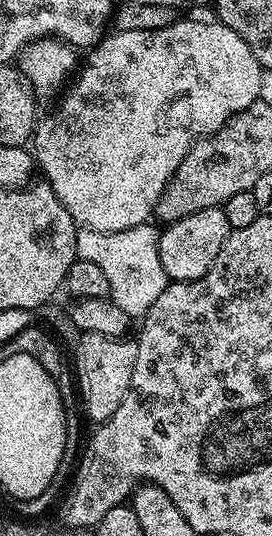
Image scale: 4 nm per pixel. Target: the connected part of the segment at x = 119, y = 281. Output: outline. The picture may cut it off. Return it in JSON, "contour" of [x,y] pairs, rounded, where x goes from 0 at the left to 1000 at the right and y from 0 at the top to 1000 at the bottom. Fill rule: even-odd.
{"contour":[[[563,416],[511,418],[478,429],[375,433],[327,425],[290,427],[276,444],[279,479],[342,489],[386,507],[390,526],[404,532],[401,558],[478,593],[522,593],[581,552],[625,528],[596,502],[585,459],[585,427]]]}

